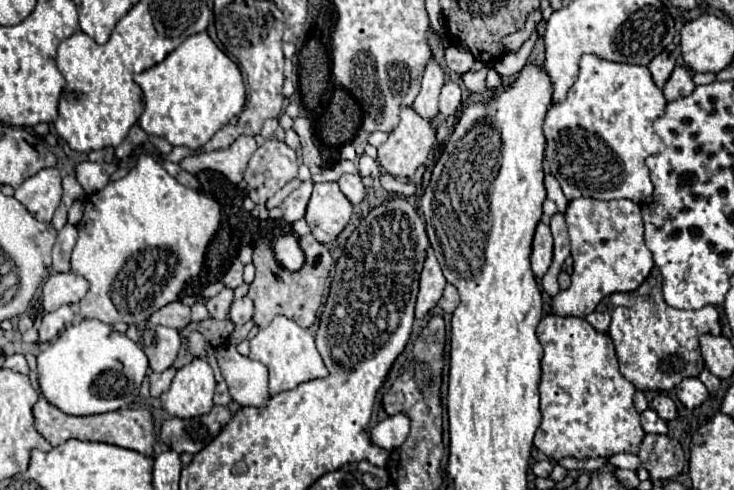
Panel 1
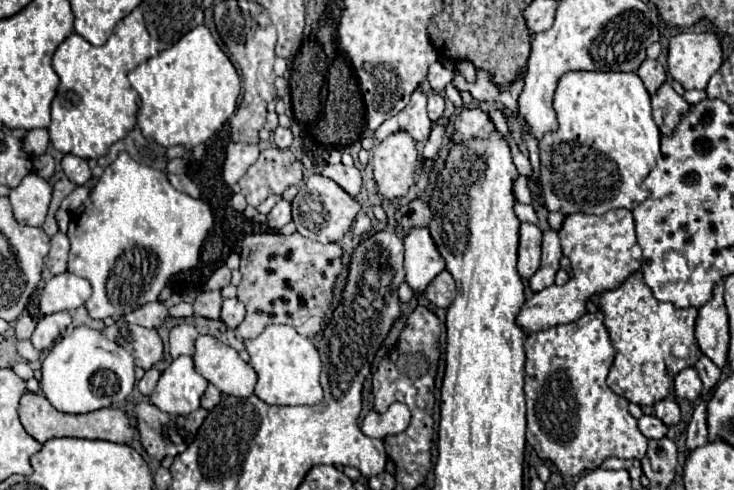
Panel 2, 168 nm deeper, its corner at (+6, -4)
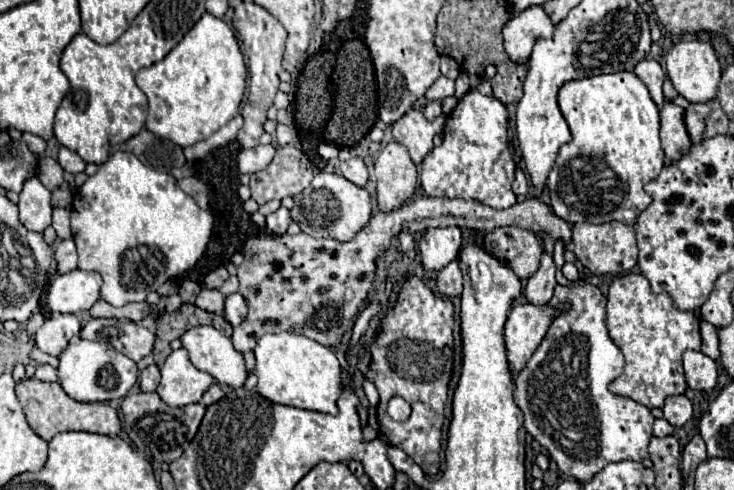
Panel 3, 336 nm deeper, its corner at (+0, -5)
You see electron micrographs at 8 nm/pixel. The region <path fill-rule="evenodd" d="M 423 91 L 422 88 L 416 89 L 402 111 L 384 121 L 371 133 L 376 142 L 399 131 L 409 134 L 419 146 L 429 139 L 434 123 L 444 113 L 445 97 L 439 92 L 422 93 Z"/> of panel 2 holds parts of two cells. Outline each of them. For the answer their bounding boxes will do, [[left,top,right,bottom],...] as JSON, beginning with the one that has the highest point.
[[371,88,434,146],[427,92,445,122]]

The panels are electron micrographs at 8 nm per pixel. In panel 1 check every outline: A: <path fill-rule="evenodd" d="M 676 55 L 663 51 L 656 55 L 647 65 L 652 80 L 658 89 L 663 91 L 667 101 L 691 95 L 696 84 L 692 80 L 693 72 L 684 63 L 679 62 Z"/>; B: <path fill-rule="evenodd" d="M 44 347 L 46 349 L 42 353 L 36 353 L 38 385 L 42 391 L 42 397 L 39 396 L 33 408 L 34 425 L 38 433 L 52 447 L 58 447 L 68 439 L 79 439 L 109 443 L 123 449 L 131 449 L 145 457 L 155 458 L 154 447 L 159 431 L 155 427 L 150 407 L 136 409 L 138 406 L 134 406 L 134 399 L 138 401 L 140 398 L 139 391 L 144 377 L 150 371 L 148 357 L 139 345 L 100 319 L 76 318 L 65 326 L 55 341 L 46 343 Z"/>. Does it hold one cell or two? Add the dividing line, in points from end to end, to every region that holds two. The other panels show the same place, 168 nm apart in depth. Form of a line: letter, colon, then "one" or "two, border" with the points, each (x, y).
A: two, border (679, 62), (673, 67), (669, 77), (660, 89)
B: two, border (42, 398), (45, 398), (63, 412), (76, 416), (100, 414), (118, 408), (134, 406)

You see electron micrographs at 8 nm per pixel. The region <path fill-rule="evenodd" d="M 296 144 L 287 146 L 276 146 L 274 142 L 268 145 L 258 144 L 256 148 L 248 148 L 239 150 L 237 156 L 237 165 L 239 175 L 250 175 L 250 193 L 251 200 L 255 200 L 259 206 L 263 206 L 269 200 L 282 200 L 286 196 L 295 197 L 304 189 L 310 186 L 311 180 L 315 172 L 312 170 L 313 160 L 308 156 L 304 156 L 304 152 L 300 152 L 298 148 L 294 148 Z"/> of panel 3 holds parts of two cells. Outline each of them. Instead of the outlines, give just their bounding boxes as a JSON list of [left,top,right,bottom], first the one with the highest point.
[[237,142,276,175],[250,144,315,206]]

